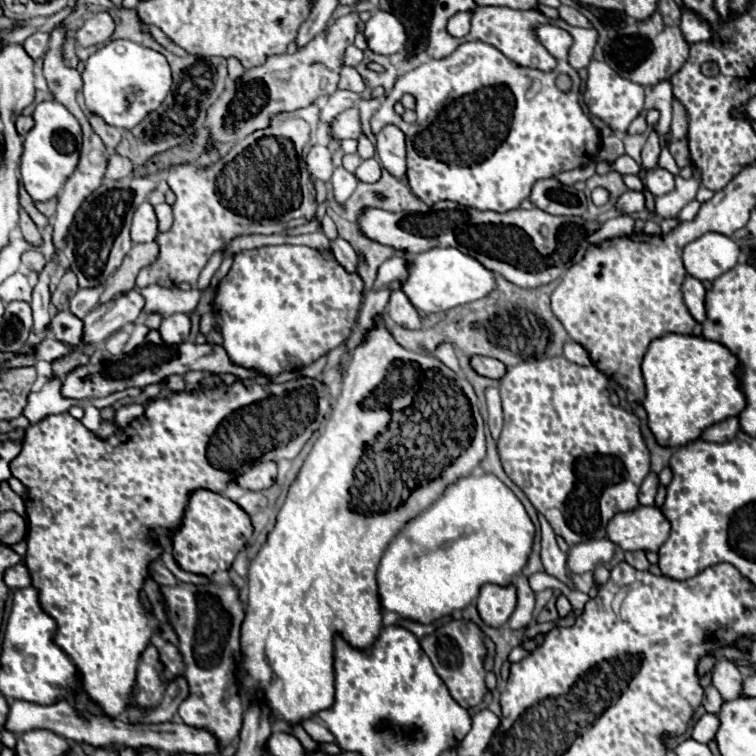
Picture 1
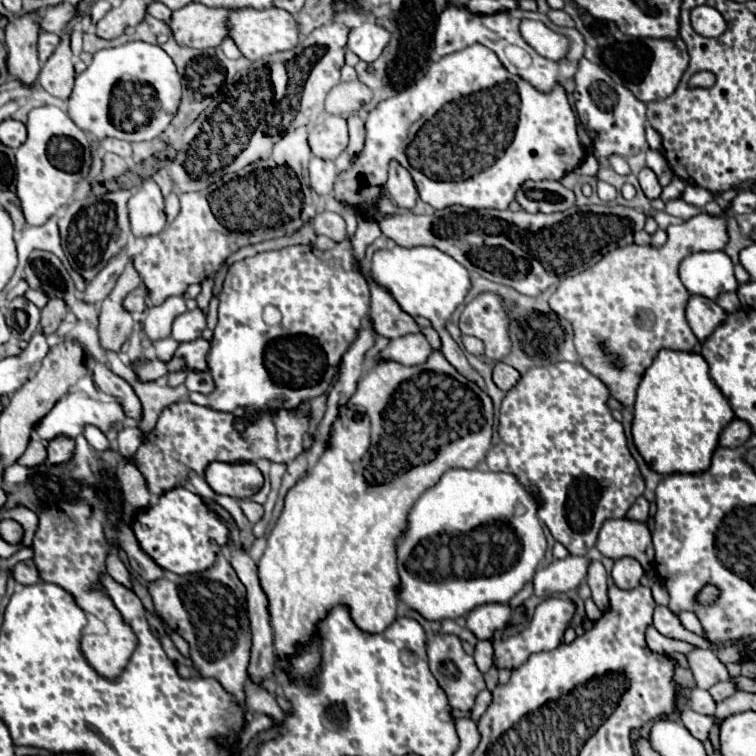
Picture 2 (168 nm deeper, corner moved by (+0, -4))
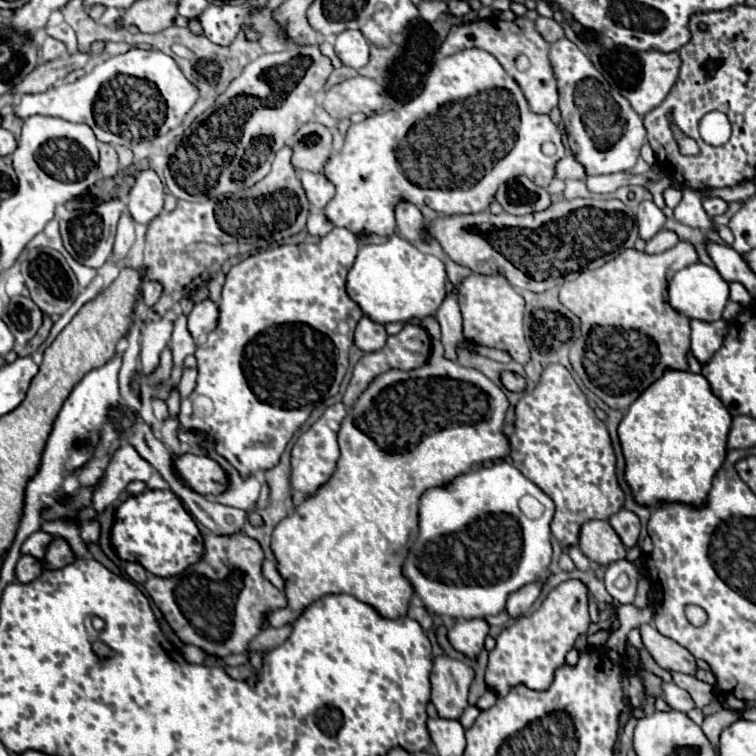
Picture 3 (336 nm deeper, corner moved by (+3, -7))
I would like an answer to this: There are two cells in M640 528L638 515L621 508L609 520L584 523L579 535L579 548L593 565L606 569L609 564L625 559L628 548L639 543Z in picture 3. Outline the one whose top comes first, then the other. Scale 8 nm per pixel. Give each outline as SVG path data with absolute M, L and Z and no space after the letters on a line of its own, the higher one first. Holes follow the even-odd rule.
M621 508L618 513L609 518L608 523L617 532L625 547L632 548L636 543L639 543L641 522L633 511Z
M592 520L584 523L579 535L579 548L592 561L593 565L603 567L604 569L615 561L625 559L628 551L628 547L623 545L621 538L613 530L608 520Z

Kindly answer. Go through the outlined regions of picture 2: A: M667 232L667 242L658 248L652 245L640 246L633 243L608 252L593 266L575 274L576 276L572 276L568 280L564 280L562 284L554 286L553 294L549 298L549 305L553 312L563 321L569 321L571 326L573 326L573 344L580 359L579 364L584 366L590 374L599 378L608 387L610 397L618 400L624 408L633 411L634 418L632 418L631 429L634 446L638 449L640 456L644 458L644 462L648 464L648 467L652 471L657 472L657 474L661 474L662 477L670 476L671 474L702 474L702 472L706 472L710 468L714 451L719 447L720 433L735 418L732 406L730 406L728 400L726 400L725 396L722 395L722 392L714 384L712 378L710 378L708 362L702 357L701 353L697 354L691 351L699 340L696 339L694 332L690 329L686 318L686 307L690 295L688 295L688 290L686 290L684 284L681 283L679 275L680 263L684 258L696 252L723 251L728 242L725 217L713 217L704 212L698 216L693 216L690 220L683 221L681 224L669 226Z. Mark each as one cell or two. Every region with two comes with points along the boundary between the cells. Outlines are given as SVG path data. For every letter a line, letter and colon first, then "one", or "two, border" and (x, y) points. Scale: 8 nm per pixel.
A: two, border (690, 351), (663, 348), (643, 372), (636, 388), (632, 409)

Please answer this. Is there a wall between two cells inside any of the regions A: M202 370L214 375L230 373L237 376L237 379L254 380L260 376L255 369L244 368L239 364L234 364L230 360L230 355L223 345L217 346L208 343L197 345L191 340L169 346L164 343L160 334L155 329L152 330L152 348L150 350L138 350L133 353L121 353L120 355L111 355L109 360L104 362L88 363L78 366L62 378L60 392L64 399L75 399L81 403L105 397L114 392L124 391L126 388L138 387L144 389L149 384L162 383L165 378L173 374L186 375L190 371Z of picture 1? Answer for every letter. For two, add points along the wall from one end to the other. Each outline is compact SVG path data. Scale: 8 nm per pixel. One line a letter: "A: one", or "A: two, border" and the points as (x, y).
A: one

